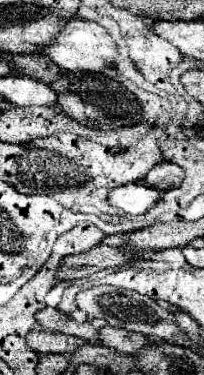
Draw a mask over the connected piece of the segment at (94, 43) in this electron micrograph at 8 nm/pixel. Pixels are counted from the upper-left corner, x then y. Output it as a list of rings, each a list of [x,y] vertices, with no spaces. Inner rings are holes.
[[[75,17],[75,19],[65,21],[63,27],[59,27],[57,37],[53,41],[45,43],[37,53],[49,57],[55,65],[59,65],[61,69],[67,69],[67,71],[95,71],[95,73],[99,73],[113,65],[113,61],[117,57],[117,47],[105,27],[101,27],[95,21]]]

